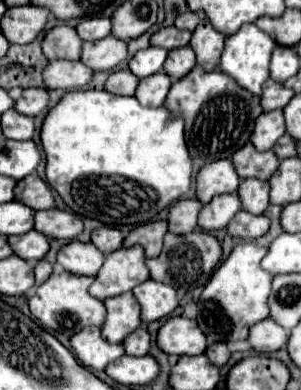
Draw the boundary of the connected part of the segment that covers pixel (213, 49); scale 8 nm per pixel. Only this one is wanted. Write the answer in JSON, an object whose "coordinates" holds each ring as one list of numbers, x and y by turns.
{"coordinates":[[202,21,192,35,190,47,196,53,196,61,202,69,212,71,218,67,222,51,224,51,224,35,212,27,210,21]]}

